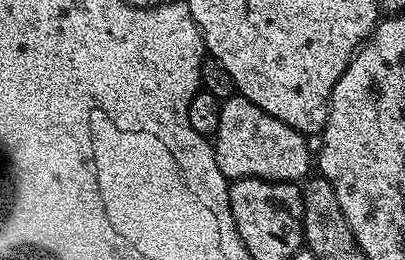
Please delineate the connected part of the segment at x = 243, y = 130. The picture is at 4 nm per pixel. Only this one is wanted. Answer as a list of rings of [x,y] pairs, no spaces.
[[[234,95],[221,102],[219,131],[212,147],[222,178],[261,177],[264,181],[297,183],[311,173],[311,149],[309,153],[309,145],[305,141],[308,141],[306,134],[267,115],[267,111],[246,97]]]

